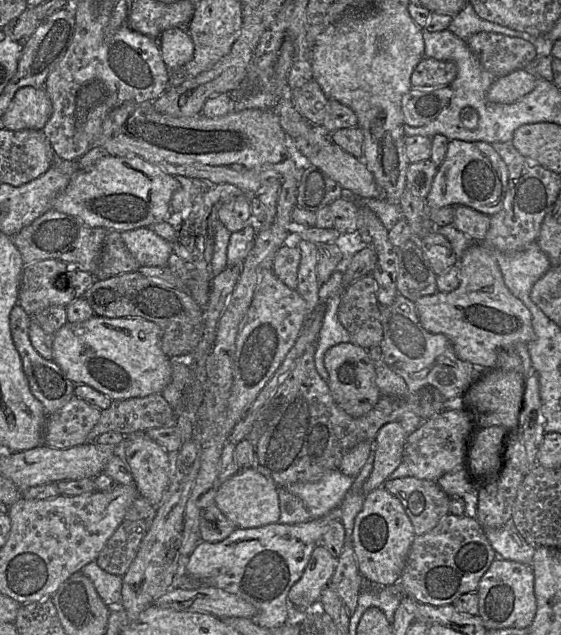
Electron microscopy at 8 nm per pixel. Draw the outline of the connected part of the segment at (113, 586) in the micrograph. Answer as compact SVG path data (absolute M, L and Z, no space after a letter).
M96 562L87 564L81 572L93 582L106 606L114 609L115 605L122 604L122 577L105 572Z

